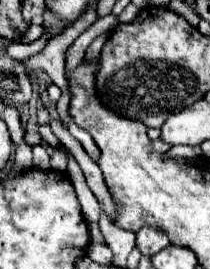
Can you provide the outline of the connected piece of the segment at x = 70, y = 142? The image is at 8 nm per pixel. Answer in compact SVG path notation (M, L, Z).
M60 121L52 123L50 127L52 127L54 135L60 139L60 143L70 149L70 153L72 153L74 159L78 161L80 169L84 171L84 177L86 177L86 183L88 183L90 191L92 191L92 193L96 195L96 199L104 205L104 211L106 211L108 217L112 219L112 215L116 215L116 205L114 205L114 201L110 199L110 193L108 193L108 187L106 187L104 179L102 179L100 167L86 155L86 151L82 149L82 145L68 133L68 129L66 129Z

